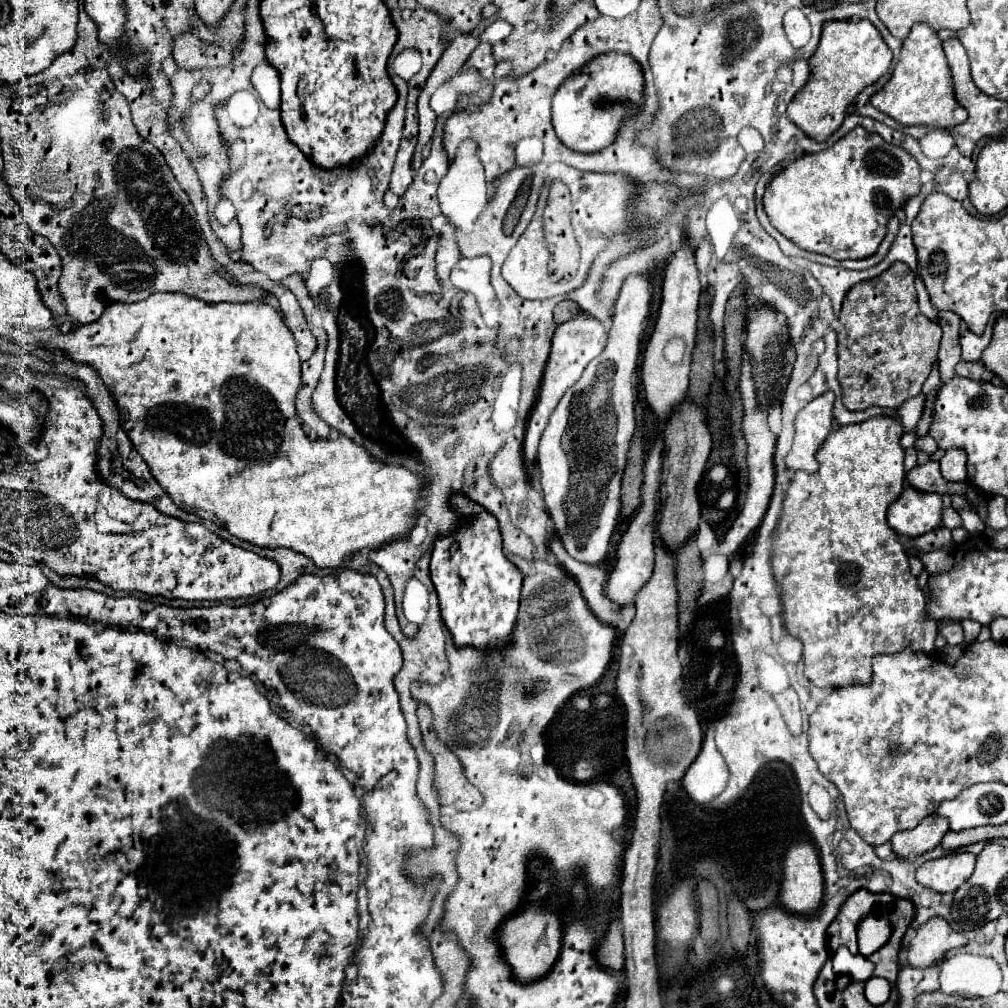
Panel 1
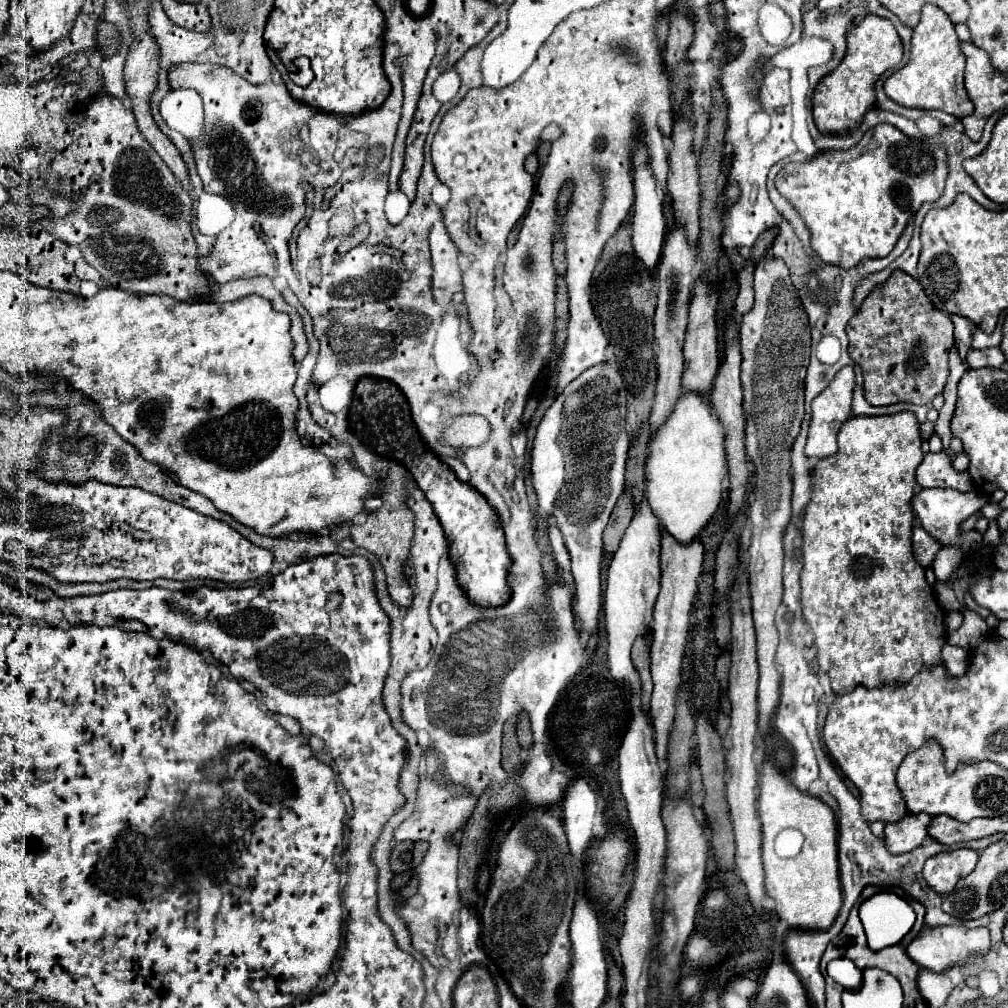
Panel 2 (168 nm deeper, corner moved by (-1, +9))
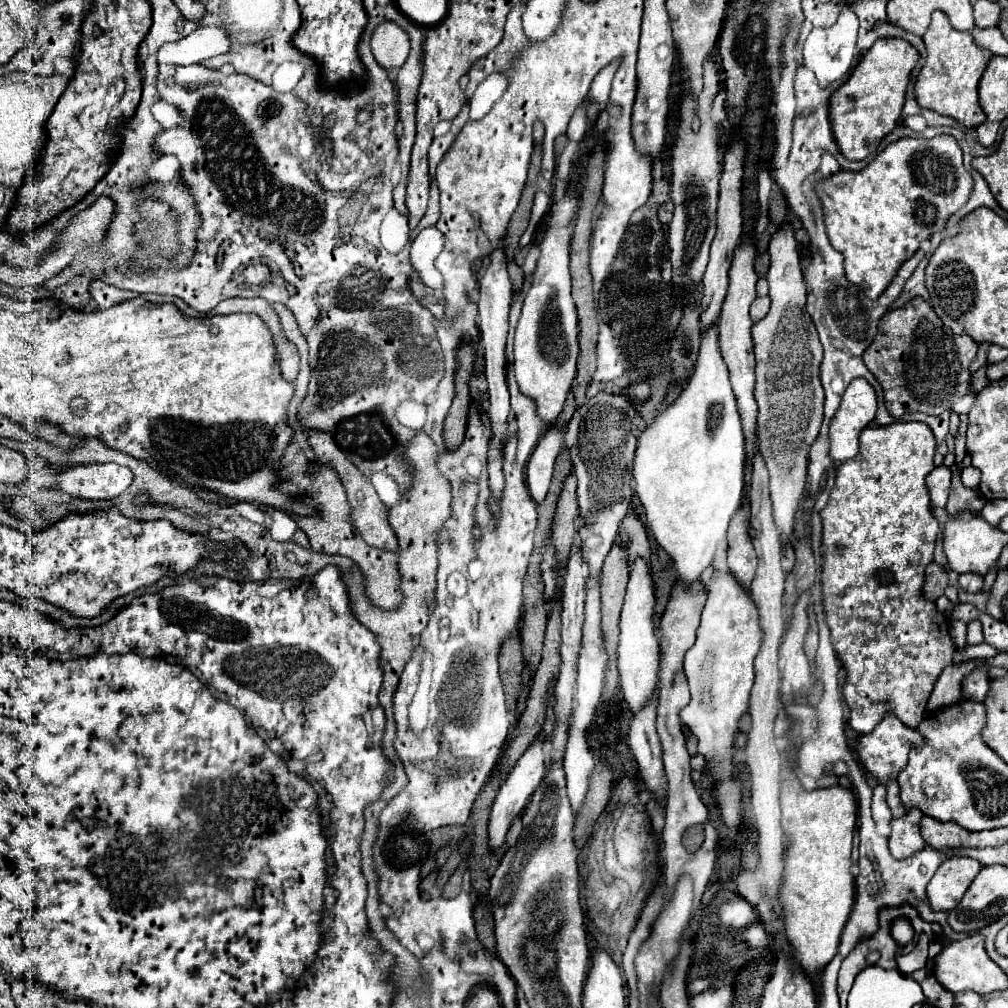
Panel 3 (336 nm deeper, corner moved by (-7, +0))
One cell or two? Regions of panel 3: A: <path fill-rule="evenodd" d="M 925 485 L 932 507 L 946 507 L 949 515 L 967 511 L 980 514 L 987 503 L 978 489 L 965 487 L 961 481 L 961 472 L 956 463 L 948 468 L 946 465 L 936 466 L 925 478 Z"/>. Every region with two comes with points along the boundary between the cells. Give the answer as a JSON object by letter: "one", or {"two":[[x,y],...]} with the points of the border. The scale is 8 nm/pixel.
{"A":{"two":[[949,468],[950,486],[945,506]]}}

